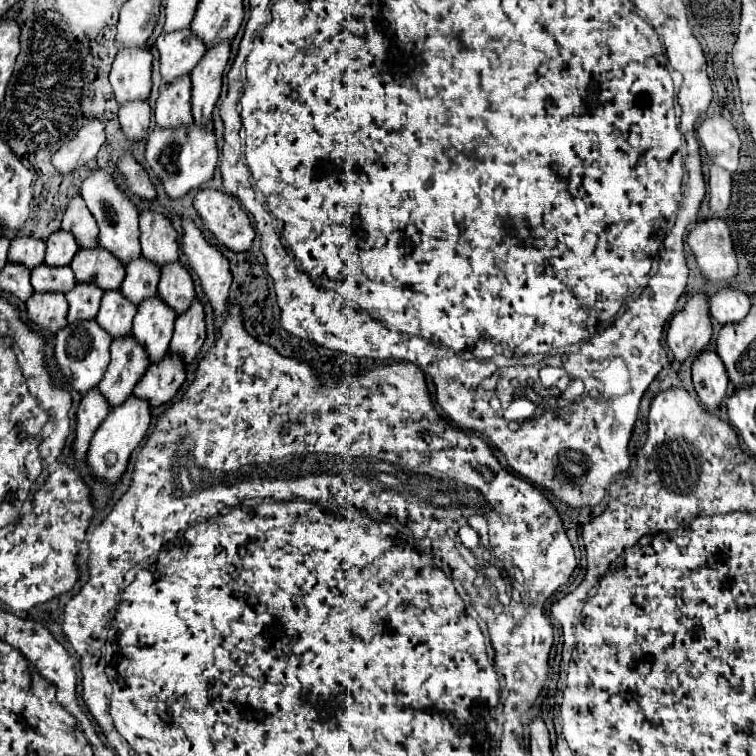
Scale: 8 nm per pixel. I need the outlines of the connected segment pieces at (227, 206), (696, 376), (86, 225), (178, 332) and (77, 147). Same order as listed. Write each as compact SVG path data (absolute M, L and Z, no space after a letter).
M200 188L194 198L194 208L202 216L204 226L232 252L244 252L252 246L252 222L234 196L214 188Z
M704 350L692 362L692 380L698 398L706 404L710 412L718 410L726 398L728 388L728 372L724 362L714 350Z
M76 194L64 212L62 228L74 234L80 248L94 248L98 244L98 226L94 216L90 216L90 210L86 208L84 200Z
M196 298L194 304L190 304L190 308L176 318L170 350L178 352L182 360L190 364L196 358L200 346L204 344L204 336L204 306Z
M92 116L84 122L78 134L52 156L52 162L60 172L84 168L94 160L102 144L104 144L104 122Z

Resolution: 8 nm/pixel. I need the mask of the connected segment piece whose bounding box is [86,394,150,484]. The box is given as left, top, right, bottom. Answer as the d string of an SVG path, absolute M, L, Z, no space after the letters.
M130 394L120 406L112 406L108 416L104 418L104 422L98 426L98 430L92 438L88 456L86 456L86 462L88 462L90 470L94 472L94 476L98 476L106 482L112 482L112 484L118 482L118 478L126 470L126 464L128 464L132 450L138 448L140 442L144 440L148 424L150 424L150 404L148 404L148 400L142 400L134 394Z

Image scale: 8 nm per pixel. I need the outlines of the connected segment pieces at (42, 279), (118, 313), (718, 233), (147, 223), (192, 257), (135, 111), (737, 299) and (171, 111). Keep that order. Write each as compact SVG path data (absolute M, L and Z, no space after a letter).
M40 264L32 268L32 286L36 292L62 292L74 288L76 278L70 266L48 266Z
M106 290L102 300L100 300L100 310L98 310L98 324L110 332L112 338L126 336L130 334L130 324L134 318L136 306L126 300L126 296L120 290Z
M710 216L698 220L688 234L688 246L706 280L728 284L736 276L736 252L724 218Z
M154 210L140 212L140 244L142 244L142 256L146 256L148 260L154 260L158 266L178 258L178 234L172 222L160 212L154 212Z
M182 218L182 228L182 248L188 258L188 264L200 276L204 292L214 306L214 314L222 316L226 310L228 290L232 282L228 258L218 250L218 246L210 244L204 238L202 230L198 230L190 218Z
M132 100L128 104L122 104L118 118L122 124L122 130L130 140L138 140L148 132L150 126L150 106L144 100Z
M720 288L710 298L710 314L716 318L718 324L738 322L742 320L750 310L750 298L738 290L738 288Z
M180 76L178 80L160 88L160 96L156 100L154 118L158 126L178 126L192 122L190 108L190 76Z

